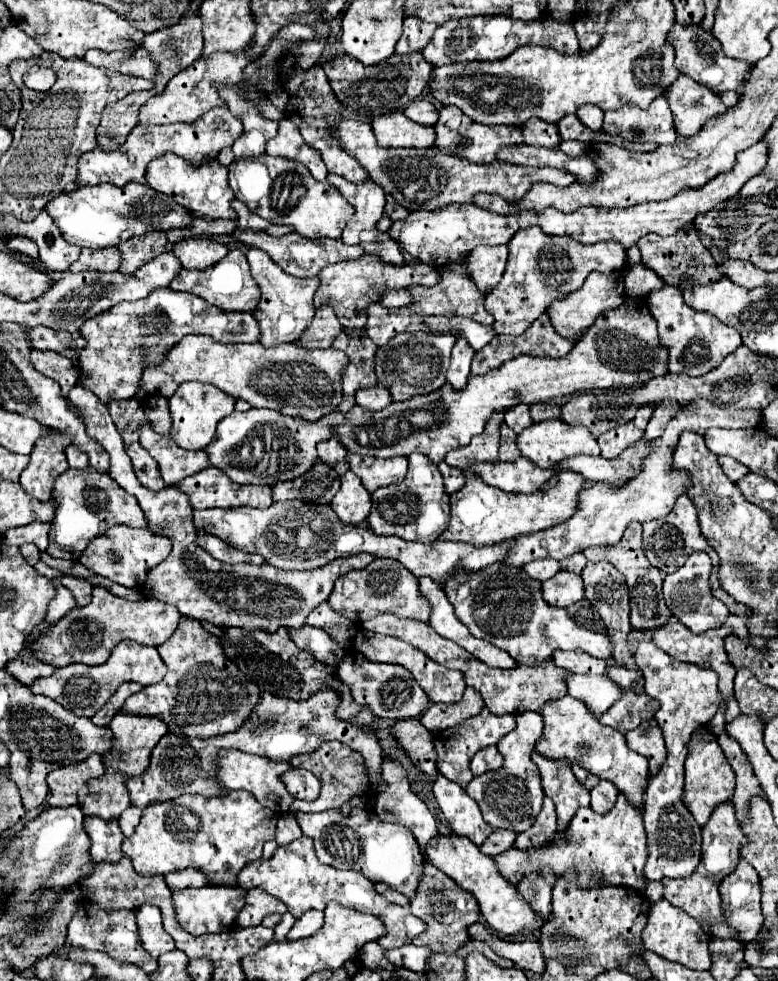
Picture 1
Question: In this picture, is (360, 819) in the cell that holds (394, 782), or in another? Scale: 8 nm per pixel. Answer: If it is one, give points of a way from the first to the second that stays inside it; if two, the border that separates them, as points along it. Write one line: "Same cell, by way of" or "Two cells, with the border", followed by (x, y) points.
Two cells, with the border (373, 808), (381, 820), (403, 825), (411, 830), (415, 840), (418, 842), (418, 847), (423, 852)

